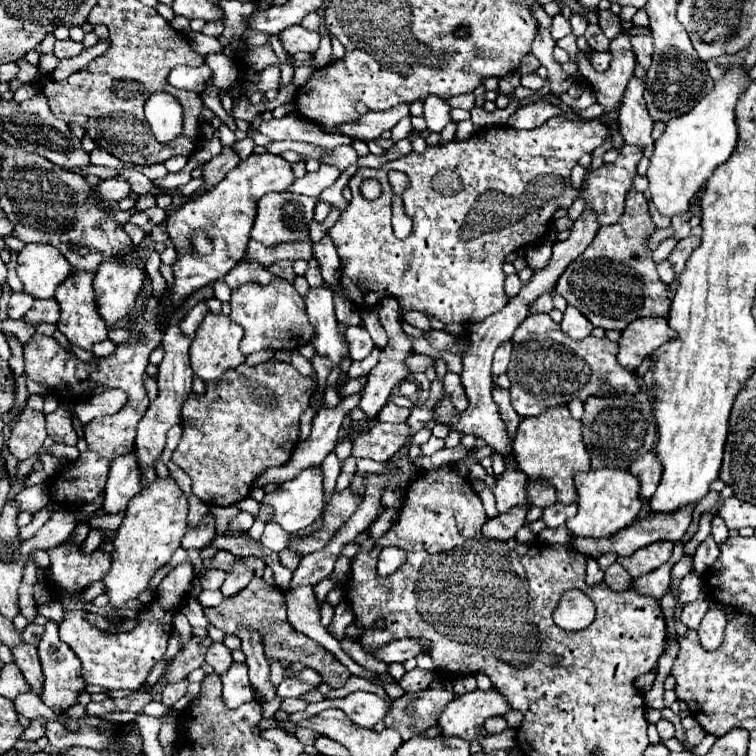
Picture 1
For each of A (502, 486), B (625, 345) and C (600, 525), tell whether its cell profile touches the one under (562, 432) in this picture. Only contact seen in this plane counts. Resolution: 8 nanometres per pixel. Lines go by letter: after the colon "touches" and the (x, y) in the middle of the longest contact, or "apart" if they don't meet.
A: touches (522, 472)
B: apart
C: touches (574, 482)

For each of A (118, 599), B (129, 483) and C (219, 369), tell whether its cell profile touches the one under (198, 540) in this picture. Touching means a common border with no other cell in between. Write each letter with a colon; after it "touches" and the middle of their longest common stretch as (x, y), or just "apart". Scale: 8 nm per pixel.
A: touches (182, 537)
B: apart
C: apart

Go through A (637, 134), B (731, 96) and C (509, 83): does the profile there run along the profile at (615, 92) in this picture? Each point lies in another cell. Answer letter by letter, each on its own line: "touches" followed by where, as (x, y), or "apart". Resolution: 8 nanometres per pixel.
A: touches (625, 88)
B: apart
C: apart

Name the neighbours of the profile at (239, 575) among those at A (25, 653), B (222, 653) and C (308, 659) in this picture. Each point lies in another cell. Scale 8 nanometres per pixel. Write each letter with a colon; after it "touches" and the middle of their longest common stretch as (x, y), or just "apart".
A: apart
B: apart
C: touches (241, 590)

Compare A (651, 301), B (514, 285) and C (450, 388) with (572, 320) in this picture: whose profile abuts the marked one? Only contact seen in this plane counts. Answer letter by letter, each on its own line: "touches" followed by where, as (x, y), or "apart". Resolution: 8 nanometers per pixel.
A: touches (582, 314)
B: apart
C: apart

